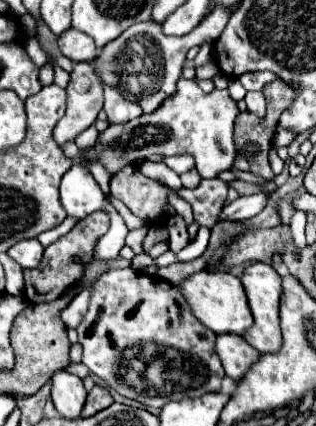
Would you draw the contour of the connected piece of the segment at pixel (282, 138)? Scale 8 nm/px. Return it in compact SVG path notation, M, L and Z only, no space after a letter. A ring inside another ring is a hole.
M277 126L275 130L275 138L273 138L273 146L289 146L289 142L295 138L295 132L283 130L281 126Z

